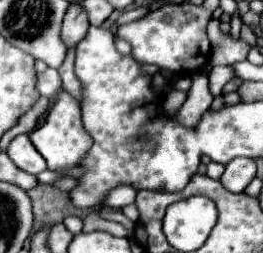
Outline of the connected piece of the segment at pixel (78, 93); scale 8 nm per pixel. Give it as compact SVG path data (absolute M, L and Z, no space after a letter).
M71 47L67 51L67 59L59 67L59 75L63 79L63 89L69 95L73 95L77 101L81 101L81 97L83 97L83 85L81 85L81 81L77 79L75 71L73 71L73 61L75 61L75 47Z

